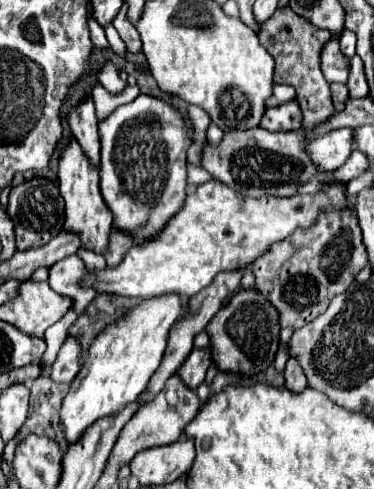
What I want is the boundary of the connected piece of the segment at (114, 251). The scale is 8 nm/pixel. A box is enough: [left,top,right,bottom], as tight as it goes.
[106,231,134,267]

